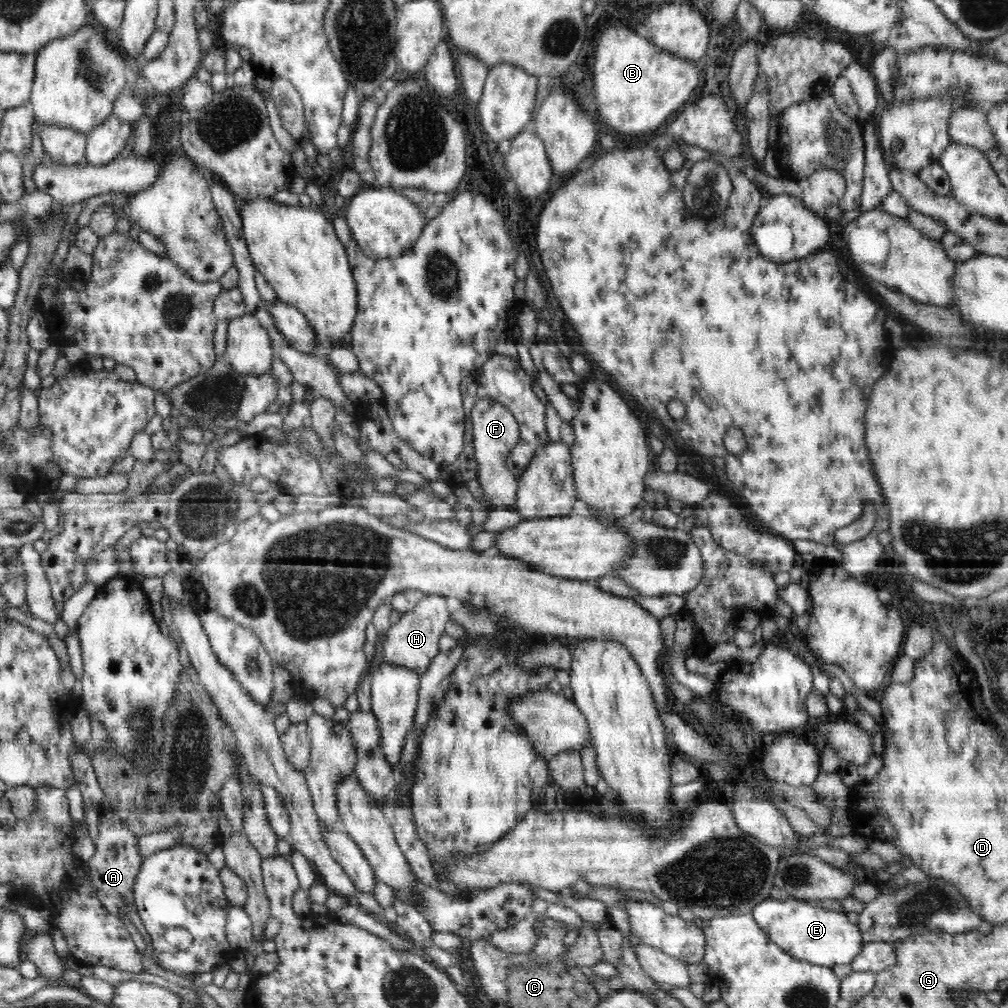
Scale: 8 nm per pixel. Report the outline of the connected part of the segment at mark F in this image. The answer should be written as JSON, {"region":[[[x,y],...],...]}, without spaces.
{"region":[[[480,399],[471,411],[473,423],[473,446],[479,467],[478,479],[485,498],[491,502],[486,508],[515,508],[517,502],[518,478],[507,468],[506,458],[512,448],[520,442],[520,426],[516,418],[504,405],[493,399]]]}

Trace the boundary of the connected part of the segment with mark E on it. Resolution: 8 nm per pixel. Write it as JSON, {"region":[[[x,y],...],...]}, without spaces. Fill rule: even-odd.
{"region":[[[790,897],[782,901],[772,898],[762,900],[754,906],[751,915],[776,945],[796,960],[806,960],[827,968],[848,965],[864,946],[860,930],[847,914],[820,908],[810,901]]]}

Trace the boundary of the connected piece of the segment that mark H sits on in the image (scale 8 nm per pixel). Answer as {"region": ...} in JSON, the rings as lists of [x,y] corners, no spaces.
{"region":[[[438,594],[424,595],[412,611],[405,612],[398,622],[390,625],[386,634],[381,637],[384,662],[414,669],[420,677],[422,676],[439,650],[438,640],[450,618],[446,598],[447,596]]]}

